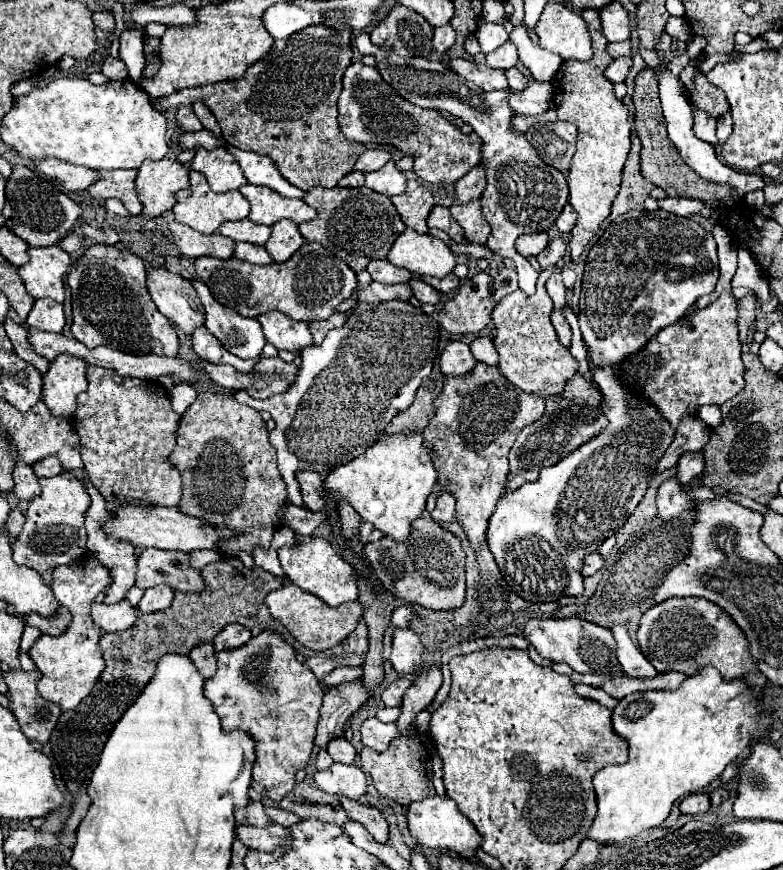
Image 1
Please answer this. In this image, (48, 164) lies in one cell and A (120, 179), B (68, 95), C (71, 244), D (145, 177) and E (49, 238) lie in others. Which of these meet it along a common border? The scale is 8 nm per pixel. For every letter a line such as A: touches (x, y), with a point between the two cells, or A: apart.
A: touches (92, 183)
B: touches (67, 161)
C: apart
D: apart
E: touches (55, 183)

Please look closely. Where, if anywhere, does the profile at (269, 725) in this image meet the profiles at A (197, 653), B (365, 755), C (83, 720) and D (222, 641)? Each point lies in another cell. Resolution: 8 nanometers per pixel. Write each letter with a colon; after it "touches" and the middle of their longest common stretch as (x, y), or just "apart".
A: touches (216, 667)
B: apart
C: touches (282, 638)
D: touches (234, 647)

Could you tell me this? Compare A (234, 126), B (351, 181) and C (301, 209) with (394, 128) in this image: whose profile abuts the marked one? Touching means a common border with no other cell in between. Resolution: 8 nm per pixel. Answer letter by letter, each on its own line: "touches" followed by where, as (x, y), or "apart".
A: touches (337, 113)
B: apart
C: apart

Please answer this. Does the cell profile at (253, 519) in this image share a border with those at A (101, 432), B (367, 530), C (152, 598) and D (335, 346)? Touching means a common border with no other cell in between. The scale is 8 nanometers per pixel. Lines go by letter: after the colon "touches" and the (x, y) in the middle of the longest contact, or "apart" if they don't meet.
A: touches (174, 464)
B: apart
C: apart
D: touches (276, 462)

